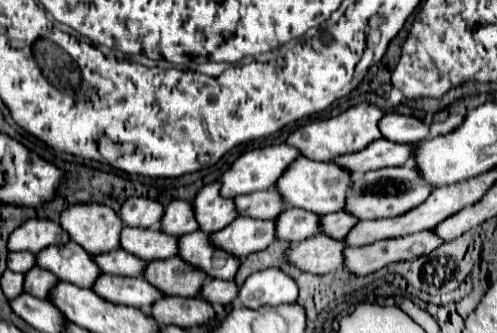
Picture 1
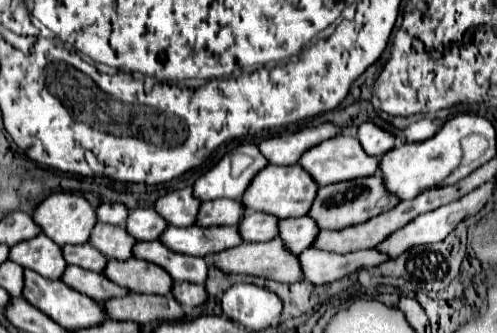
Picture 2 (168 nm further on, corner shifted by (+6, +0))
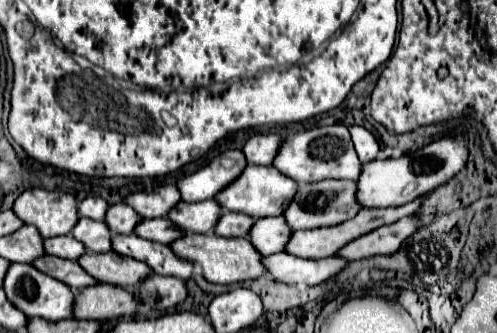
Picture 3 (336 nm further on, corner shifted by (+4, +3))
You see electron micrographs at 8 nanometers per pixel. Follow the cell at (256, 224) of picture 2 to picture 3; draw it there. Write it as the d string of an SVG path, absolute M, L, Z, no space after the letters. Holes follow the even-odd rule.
M224 212L220 216L220 224L216 224L216 232L226 238L246 238L252 230L252 224L252 216L244 216L240 212Z

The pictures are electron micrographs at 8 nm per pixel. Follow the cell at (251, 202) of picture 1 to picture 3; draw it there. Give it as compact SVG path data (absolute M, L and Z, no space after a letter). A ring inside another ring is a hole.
M216 198L196 202L196 204L180 202L168 214L168 218L180 230L190 232L190 234L208 234L208 232L212 232L216 228L216 224L218 224L220 216L222 216L222 206L220 206L220 202Z

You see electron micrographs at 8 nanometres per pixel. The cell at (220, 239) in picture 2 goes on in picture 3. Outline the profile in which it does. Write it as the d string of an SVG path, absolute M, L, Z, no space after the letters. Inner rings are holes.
M160 218L160 220L144 220L136 228L136 236L162 242L162 244L172 244L178 238L184 238L186 232L182 232L178 226L174 226L170 220Z

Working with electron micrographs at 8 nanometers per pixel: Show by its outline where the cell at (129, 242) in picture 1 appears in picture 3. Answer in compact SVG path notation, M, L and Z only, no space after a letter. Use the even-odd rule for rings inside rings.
M80 218L76 228L72 230L72 236L80 240L90 252L110 252L112 250L112 232L108 224L104 222Z

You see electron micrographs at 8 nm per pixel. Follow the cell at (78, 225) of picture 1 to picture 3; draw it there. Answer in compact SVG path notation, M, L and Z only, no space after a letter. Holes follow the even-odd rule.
M30 188L14 202L14 212L34 224L44 238L66 236L78 224L78 200L66 192Z

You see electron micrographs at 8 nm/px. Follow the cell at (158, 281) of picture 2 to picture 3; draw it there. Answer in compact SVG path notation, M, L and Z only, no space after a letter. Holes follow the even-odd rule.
M88 252L78 260L78 264L96 280L124 288L138 288L148 276L152 276L152 268L148 264L116 252Z

